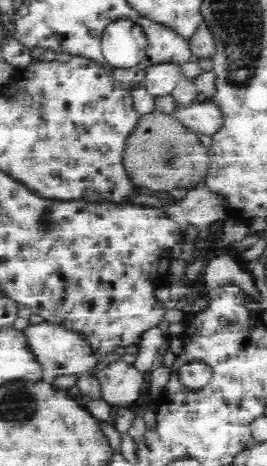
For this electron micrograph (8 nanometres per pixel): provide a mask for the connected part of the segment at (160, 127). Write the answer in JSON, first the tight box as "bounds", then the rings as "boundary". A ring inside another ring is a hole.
{"bounds":[121,110,207,193],"boundary":[[[154,110],[142,115],[125,137],[121,161],[129,182],[145,187],[150,193],[169,192],[176,187],[195,187],[203,181],[207,169],[207,148],[191,128],[185,127],[174,115]]]}

